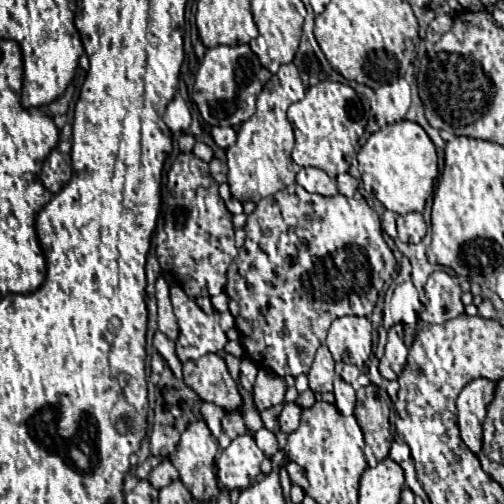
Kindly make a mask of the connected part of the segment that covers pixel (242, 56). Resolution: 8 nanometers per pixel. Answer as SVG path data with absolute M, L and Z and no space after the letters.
M218 45L206 49L204 61L196 73L196 83L192 93L192 99L198 105L202 119L208 125L236 129L248 117L252 117L252 113L256 111L256 99L262 91L262 83L258 79L260 69L262 65L248 45L240 45L240 47Z

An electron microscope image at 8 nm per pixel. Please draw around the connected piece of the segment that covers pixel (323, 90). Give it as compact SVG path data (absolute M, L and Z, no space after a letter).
M320 81L306 90L306 97L302 101L290 105L288 119L296 135L292 159L300 167L318 167L332 179L348 172L350 165L344 155L356 154L359 138L366 127L366 105L362 95L358 95L350 85Z

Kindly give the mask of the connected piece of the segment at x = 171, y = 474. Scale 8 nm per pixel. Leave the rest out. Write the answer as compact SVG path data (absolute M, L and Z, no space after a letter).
M164 459L160 465L156 465L156 467L152 469L148 481L150 481L152 487L162 489L162 487L178 481L178 471L176 471L176 467L174 467L168 459Z

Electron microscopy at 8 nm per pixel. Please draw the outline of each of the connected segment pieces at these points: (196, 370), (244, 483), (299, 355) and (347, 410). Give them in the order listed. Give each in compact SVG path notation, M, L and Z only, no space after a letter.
M208 353L196 361L186 361L182 371L184 383L192 387L202 401L222 405L226 411L242 407L242 397L220 355Z
M250 433L238 435L216 459L218 481L228 489L246 489L258 475L264 453Z
M290 185L257 203L244 231L244 247L228 267L226 283L226 293L240 305L236 329L242 347L258 369L268 369L278 377L306 375L332 321L344 315L370 317L380 289L394 273L396 259L382 237L380 219L364 197L324 197Z
M342 377L334 379L334 397L336 397L336 409L340 409L340 413L344 415L352 415L356 405L356 391Z

